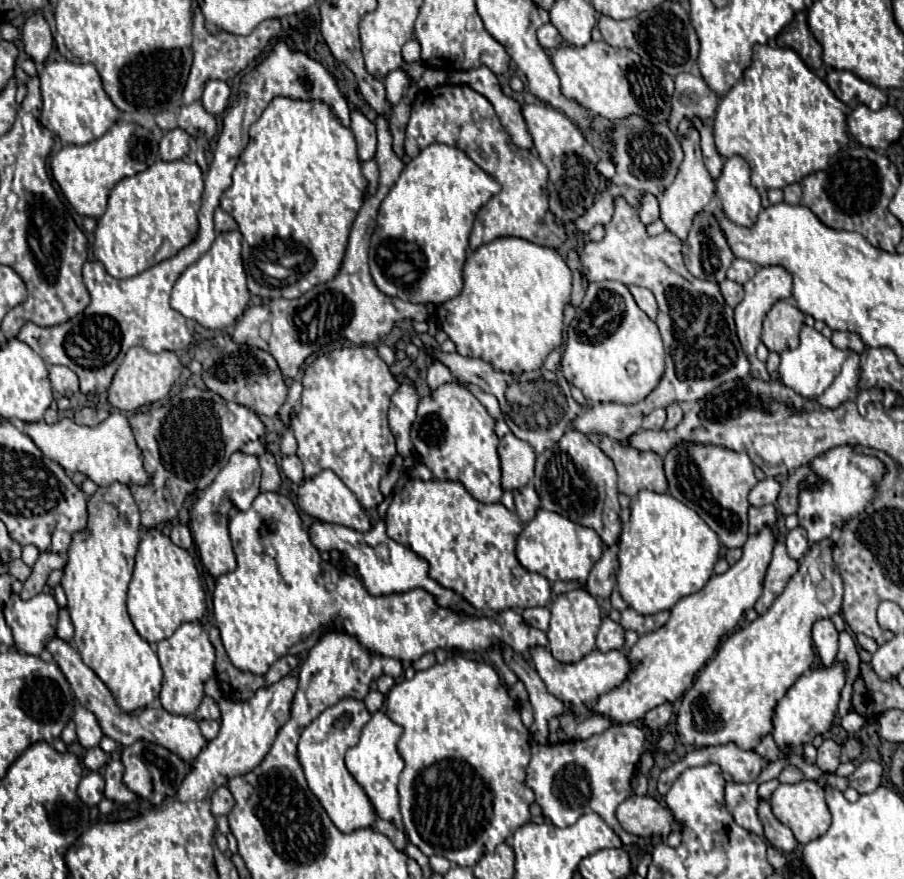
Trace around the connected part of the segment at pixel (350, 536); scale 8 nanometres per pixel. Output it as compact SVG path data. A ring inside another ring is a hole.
M405 475L401 476L394 488L394 491L388 497L385 497L383 502L378 506L378 518L377 522L371 526L369 532L357 532L357 530L351 530L351 528L345 528L345 526L337 526L337 524L325 524L325 522L313 522L311 528L309 528L309 534L311 534L311 542L319 548L319 550L341 550L345 552L351 562L357 566L359 574L361 574L361 580L365 584L365 588L371 592L371 594L393 594L393 592L407 592L411 588L423 588L425 592L429 592L431 596L435 596L435 602L441 606L441 608L449 608L453 612L459 612L459 614L465 614L465 616L471 616L471 618L483 618L485 614L477 612L463 596L459 596L455 590L451 588L443 588L437 580L431 580L431 576L427 576L427 562L419 556L415 556L415 552L411 552L409 548L403 548L403 544L391 540L387 534L385 534L385 515L386 511L391 503L392 496L395 492L399 492L401 488L407 482ZM381 546L387 546L387 552L381 552Z

